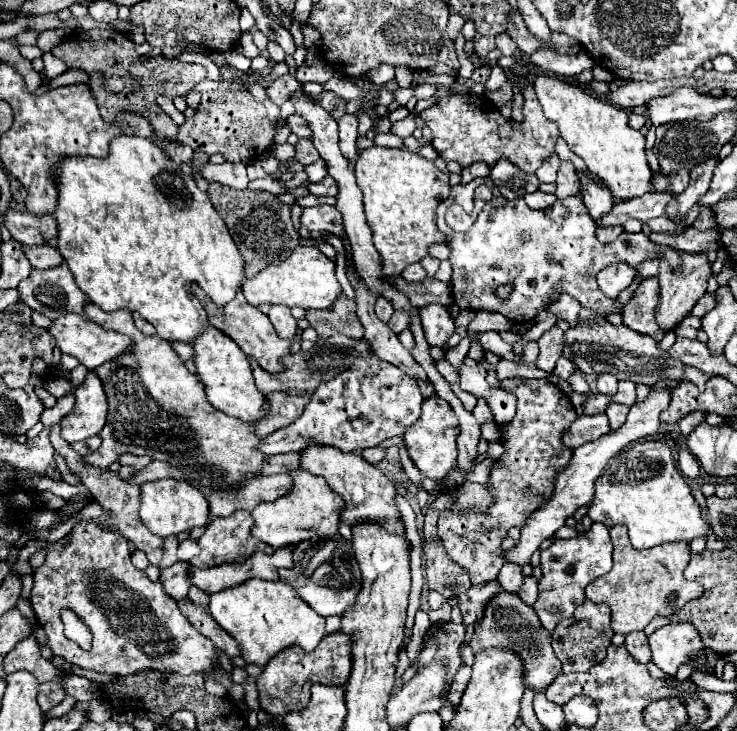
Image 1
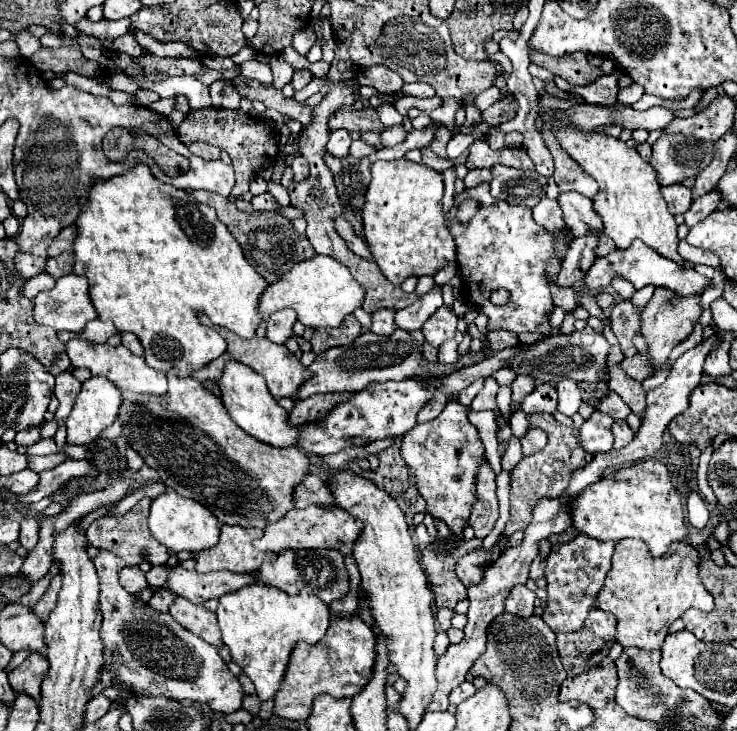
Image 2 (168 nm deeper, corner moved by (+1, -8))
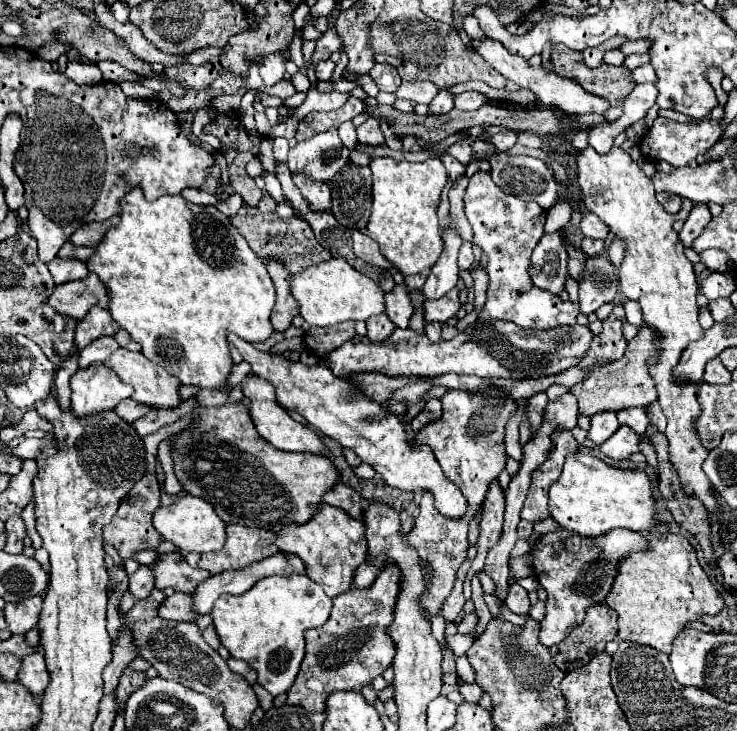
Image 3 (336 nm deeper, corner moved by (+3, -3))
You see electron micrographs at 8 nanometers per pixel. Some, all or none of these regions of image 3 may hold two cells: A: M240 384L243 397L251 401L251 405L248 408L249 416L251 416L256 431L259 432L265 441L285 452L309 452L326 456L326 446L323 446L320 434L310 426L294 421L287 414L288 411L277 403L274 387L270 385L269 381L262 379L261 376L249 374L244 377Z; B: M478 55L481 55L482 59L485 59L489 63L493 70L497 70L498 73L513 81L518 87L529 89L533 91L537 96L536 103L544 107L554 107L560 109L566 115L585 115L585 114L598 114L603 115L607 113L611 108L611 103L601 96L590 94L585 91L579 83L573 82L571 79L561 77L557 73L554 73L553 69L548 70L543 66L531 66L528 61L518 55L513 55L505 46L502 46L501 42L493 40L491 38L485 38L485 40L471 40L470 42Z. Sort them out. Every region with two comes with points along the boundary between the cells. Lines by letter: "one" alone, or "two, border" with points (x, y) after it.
A: one
B: one

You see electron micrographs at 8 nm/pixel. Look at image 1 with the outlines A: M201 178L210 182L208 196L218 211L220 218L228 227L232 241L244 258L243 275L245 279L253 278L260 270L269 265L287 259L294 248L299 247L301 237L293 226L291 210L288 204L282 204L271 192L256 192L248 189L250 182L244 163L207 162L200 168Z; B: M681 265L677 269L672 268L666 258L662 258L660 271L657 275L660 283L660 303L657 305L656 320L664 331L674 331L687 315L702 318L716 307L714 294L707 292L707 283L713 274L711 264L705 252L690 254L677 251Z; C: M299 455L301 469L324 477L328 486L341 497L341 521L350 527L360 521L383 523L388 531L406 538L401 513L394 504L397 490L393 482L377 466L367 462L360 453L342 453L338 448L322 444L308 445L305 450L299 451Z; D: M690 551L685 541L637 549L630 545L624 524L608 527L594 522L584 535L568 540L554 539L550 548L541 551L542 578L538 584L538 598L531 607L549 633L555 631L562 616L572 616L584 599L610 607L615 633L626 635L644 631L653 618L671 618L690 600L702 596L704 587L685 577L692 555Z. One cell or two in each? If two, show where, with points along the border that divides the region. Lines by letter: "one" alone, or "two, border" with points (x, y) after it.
A: two, border (210, 182), (219, 182), (235, 189), (247, 189)
B: two, border (707, 292), (691, 308), (689, 314)
C: one
D: two, border (609, 527), (612, 565), (584, 589), (585, 598)

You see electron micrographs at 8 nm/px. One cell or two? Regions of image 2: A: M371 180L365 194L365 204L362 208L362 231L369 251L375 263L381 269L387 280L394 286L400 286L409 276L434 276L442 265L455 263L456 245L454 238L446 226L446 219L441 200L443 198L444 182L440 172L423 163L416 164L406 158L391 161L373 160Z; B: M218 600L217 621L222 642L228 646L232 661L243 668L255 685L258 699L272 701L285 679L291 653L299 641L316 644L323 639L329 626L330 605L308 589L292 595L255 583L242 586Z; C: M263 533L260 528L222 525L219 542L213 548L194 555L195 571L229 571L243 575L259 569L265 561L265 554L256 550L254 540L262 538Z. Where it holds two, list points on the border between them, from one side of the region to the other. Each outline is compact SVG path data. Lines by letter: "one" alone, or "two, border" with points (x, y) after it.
A: one
B: one
C: one

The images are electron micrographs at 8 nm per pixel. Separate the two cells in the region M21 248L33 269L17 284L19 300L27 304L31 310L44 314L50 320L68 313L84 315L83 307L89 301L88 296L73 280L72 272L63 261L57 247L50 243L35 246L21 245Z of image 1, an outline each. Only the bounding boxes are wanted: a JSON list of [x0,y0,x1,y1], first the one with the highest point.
[[21,243,64,269],[17,262,89,320]]

